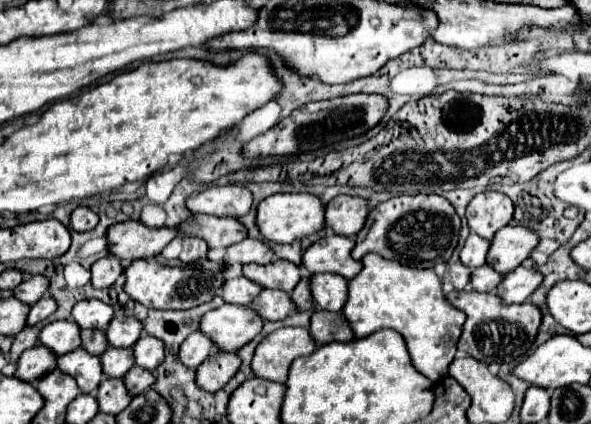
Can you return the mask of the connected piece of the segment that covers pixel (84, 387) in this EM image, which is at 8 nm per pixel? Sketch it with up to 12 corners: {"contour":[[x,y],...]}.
{"contour":[[83,349],[57,357],[57,369],[81,393],[103,379],[99,357]]}

